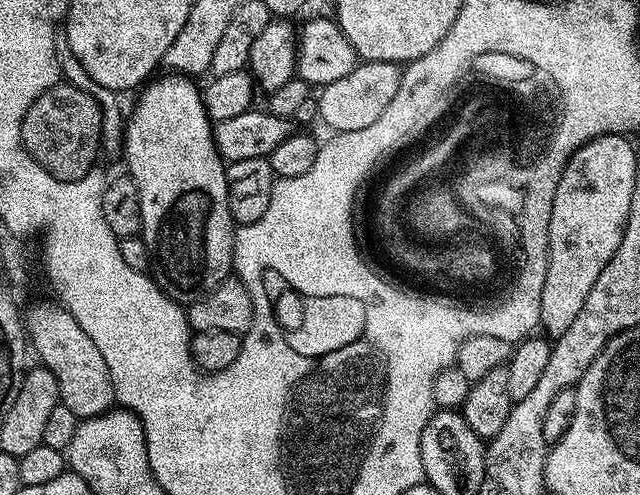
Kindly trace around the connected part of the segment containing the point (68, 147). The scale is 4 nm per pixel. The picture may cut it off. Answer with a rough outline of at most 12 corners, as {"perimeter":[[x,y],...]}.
{"perimeter":[[59,82],[28,106],[22,141],[57,180],[95,167],[103,105]]}

